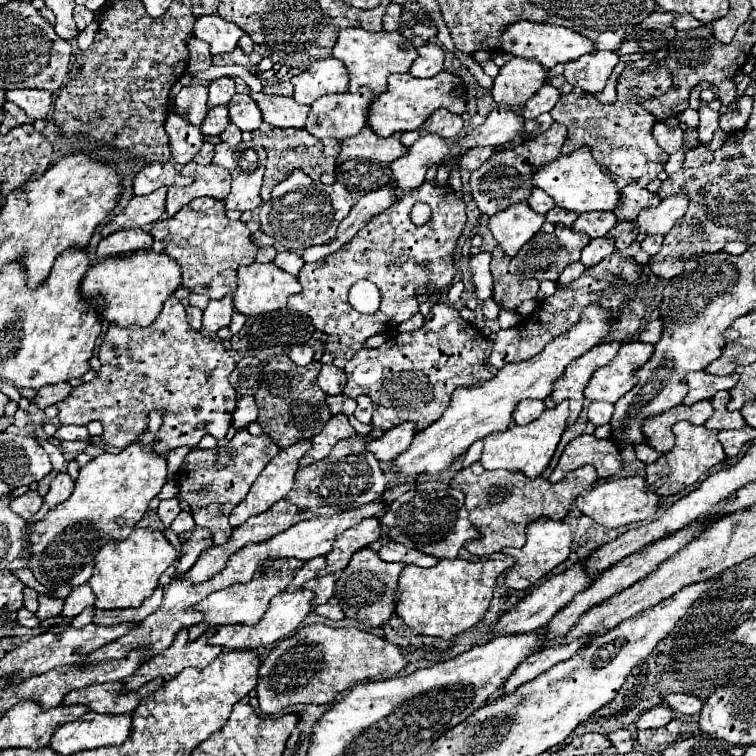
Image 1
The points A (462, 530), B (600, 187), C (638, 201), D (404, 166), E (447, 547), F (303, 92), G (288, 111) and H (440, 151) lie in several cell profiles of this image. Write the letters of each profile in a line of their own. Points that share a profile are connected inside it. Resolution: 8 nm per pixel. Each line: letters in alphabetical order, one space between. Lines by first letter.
A E
B
C
D H
F
G

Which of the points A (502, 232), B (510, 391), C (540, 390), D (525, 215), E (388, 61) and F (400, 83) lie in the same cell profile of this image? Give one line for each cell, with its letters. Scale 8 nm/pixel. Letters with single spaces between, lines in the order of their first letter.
A D
B C
E
F

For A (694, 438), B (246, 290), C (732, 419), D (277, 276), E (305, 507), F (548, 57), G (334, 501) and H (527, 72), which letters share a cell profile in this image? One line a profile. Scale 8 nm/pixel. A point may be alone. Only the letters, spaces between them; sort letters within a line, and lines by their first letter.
A
B D
C
E G
F
H

